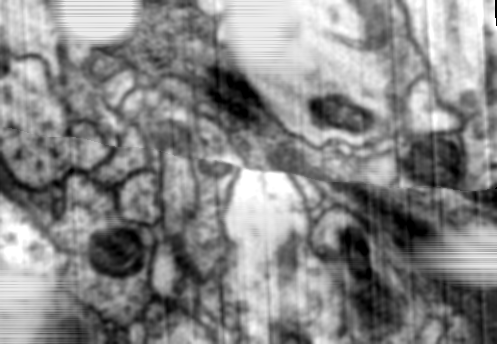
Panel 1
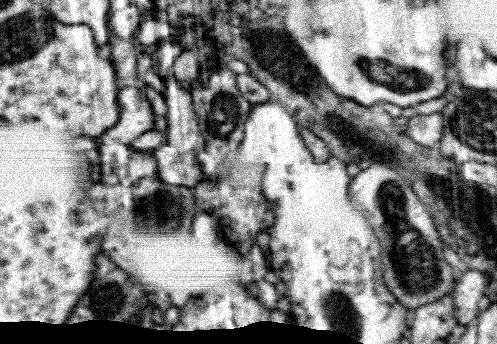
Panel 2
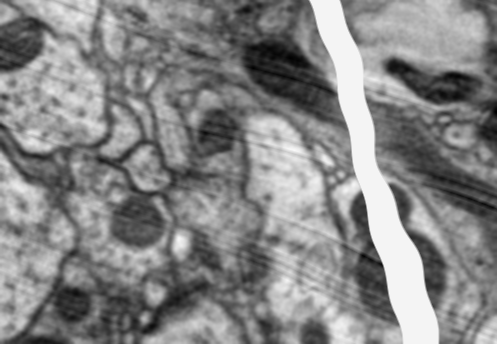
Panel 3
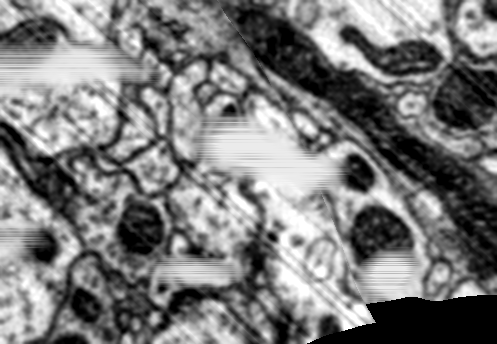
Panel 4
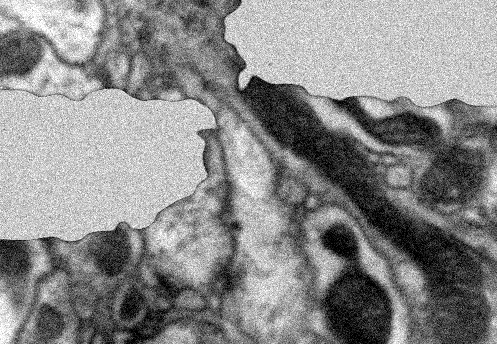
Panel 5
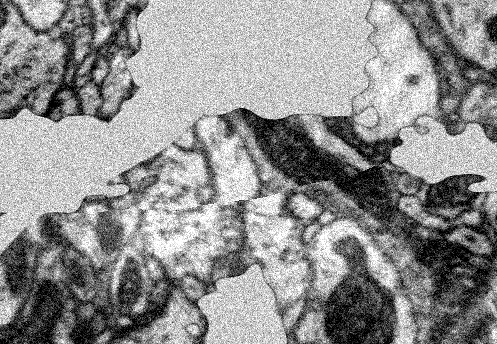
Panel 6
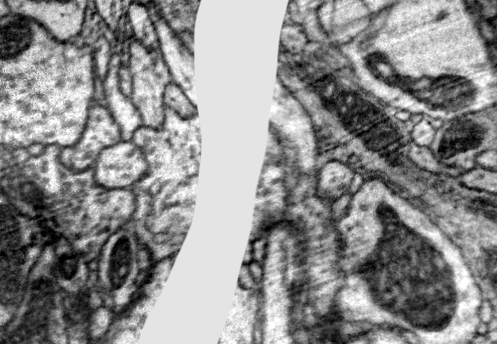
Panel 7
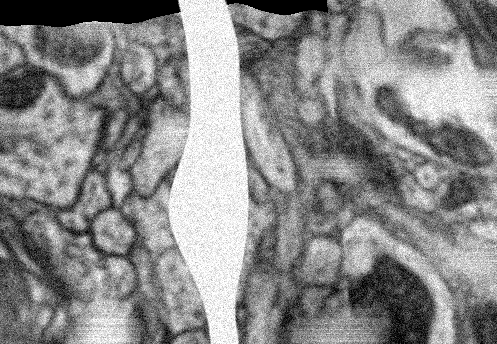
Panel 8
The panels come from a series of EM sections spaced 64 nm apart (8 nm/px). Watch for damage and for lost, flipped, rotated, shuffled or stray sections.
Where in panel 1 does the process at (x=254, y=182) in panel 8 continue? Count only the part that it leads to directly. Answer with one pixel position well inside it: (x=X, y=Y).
(x=132, y=106)

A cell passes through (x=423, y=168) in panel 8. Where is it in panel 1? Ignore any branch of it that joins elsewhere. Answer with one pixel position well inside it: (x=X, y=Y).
(x=382, y=172)

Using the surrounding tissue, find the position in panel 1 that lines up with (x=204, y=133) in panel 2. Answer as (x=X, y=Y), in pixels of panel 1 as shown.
(x=196, y=172)

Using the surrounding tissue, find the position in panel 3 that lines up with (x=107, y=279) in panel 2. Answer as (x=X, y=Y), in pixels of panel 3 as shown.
(x=74, y=286)

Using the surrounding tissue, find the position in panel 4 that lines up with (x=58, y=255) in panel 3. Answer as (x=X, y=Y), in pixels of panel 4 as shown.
(x=66, y=260)

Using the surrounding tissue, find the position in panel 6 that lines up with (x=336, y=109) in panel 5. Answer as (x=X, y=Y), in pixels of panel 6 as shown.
(x=330, y=131)

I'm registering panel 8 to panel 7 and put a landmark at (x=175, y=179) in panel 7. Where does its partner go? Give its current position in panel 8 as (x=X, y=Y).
(x=169, y=254)

